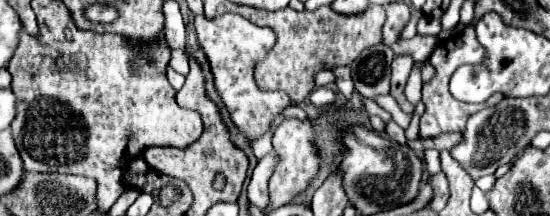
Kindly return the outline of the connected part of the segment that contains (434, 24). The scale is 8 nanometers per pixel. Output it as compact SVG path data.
M422 17L416 25L416 35L424 37L424 35L438 35L440 33L440 19L432 19L432 17Z

